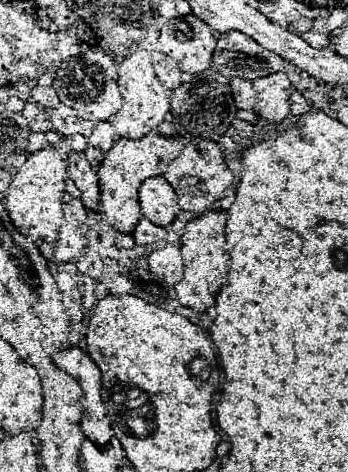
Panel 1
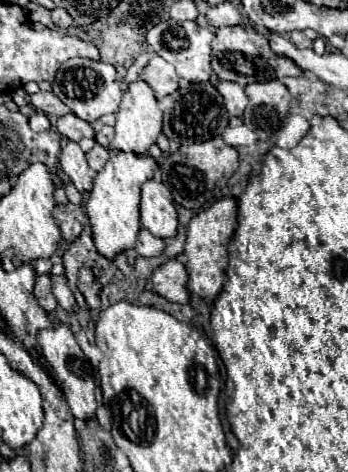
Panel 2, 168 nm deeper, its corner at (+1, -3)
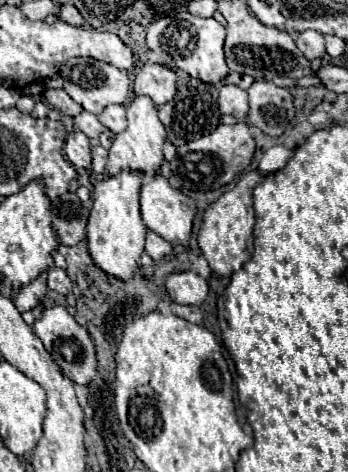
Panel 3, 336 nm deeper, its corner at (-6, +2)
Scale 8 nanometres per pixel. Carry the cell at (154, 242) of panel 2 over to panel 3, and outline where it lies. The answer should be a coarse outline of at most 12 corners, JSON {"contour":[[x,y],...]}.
{"contour":[[148,230],[146,252],[152,260],[162,260],[172,252],[172,244]]}

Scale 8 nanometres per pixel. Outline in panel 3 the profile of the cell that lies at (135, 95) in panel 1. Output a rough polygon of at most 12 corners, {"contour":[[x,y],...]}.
{"contour":[[150,96],[128,106],[110,146],[108,174],[156,174],[166,128]]}

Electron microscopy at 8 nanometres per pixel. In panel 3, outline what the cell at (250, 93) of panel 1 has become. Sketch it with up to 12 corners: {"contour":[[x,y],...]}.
{"contour":[[236,84],[218,94],[222,114],[248,114],[248,94]]}

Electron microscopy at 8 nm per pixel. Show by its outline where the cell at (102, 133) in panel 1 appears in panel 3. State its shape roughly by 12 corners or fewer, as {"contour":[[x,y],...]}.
{"contour":[[108,106],[98,118],[114,134],[126,128],[124,106]]}

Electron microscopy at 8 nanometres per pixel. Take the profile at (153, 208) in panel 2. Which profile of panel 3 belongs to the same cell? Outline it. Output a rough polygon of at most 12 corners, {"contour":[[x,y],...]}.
{"contour":[[160,174],[140,192],[144,224],[188,244],[196,204]]}

